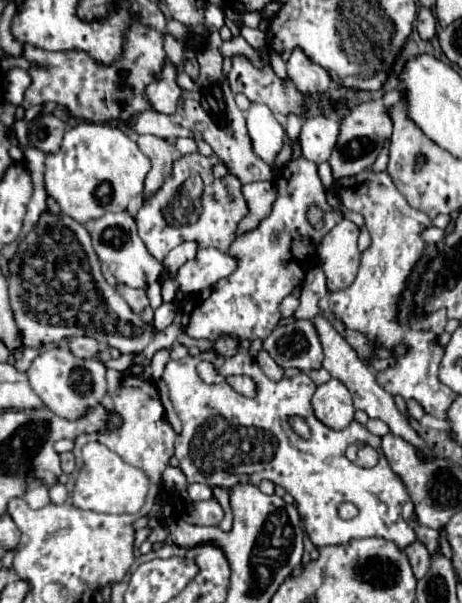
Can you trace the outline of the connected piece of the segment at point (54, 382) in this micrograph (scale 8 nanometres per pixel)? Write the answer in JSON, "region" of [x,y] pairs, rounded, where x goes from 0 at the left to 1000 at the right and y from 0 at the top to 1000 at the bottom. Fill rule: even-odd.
{"region":[[[147,579],[91,582],[56,619],[74,652],[95,665],[95,672],[147,698],[182,692],[195,678],[216,672],[229,655],[229,605],[203,592],[169,595]]]}

